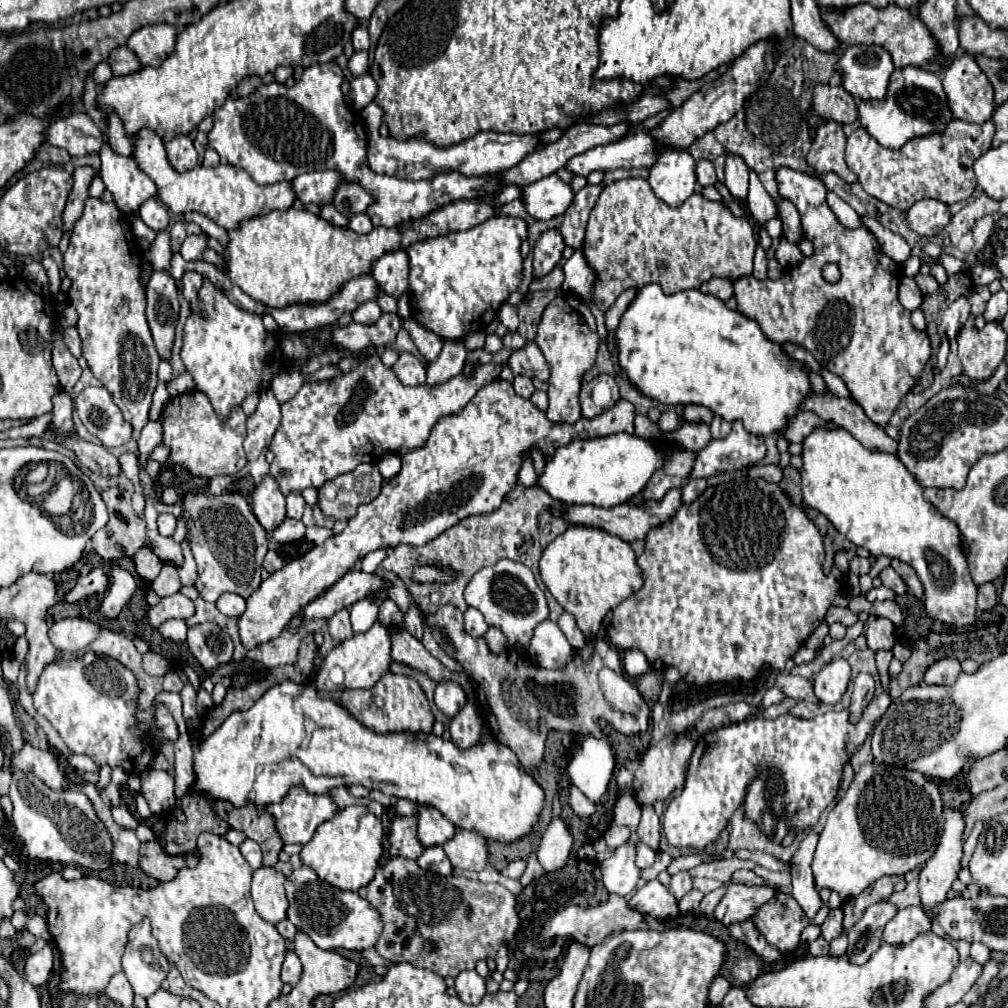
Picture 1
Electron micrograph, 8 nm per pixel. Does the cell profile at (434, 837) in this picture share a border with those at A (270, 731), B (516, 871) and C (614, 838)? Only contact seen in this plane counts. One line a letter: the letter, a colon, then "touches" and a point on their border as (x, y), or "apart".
A: touches (440, 812)
B: apart
C: apart

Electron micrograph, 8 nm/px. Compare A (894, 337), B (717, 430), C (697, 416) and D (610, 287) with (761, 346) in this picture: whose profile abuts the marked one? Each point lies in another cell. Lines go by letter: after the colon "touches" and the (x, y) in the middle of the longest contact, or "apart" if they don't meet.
A: touches (759, 327)
B: touches (723, 418)
C: touches (702, 406)
D: touches (666, 291)

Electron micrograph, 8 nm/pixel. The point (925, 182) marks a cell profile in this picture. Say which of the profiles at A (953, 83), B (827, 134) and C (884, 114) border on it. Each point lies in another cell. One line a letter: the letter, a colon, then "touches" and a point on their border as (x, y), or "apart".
A: touches (970, 121)
B: touches (846, 161)
C: touches (905, 142)

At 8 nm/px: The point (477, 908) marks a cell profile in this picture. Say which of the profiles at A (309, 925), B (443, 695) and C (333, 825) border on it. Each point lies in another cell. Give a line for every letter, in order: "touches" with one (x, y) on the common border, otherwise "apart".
A: touches (380, 916)
B: apart
C: touches (374, 875)

